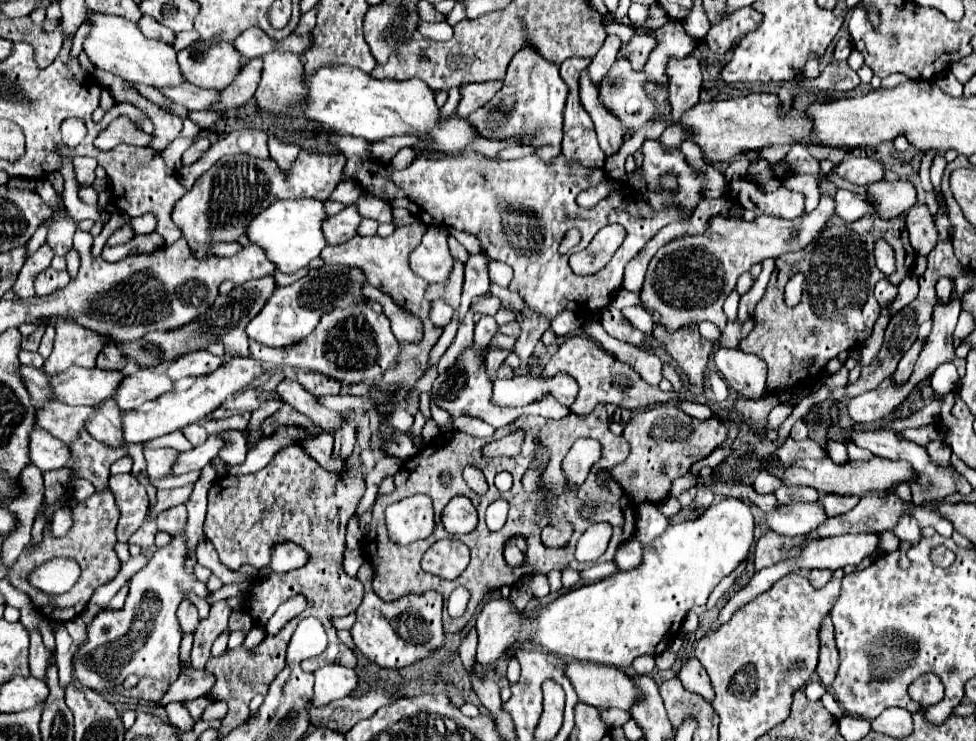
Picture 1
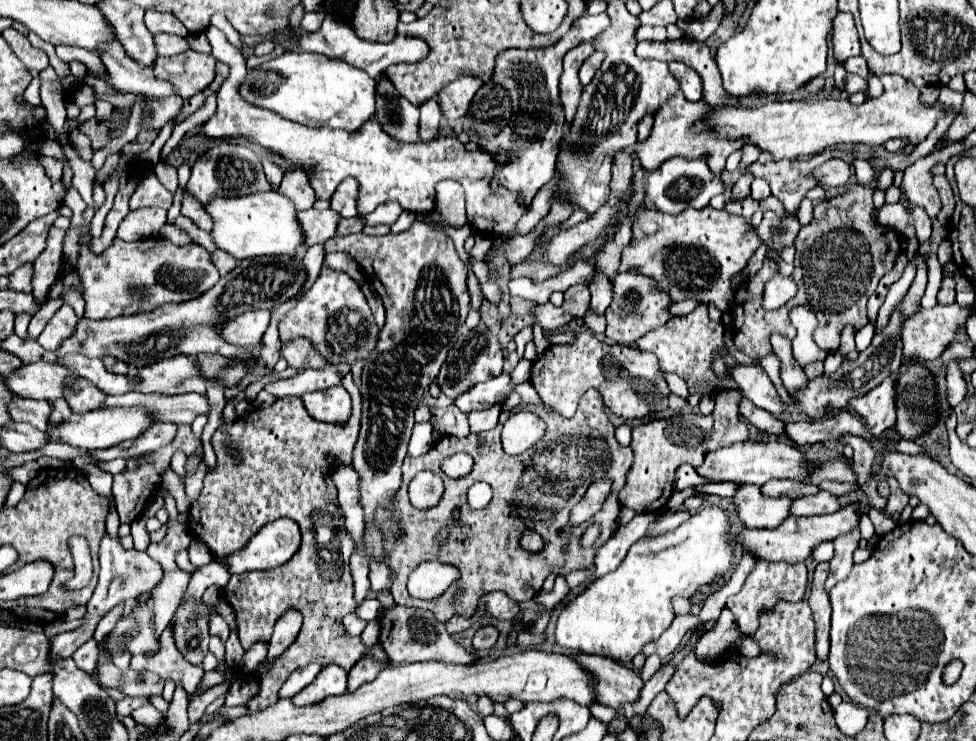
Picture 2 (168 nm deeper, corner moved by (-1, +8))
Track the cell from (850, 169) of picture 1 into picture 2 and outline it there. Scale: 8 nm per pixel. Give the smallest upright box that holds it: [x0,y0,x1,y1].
[815,158,851,188]

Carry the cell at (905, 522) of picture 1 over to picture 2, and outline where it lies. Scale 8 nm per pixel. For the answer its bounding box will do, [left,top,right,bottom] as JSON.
[883,478,909,516]

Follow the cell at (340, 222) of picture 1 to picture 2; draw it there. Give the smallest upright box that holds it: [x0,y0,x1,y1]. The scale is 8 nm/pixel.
[299,208,341,246]

